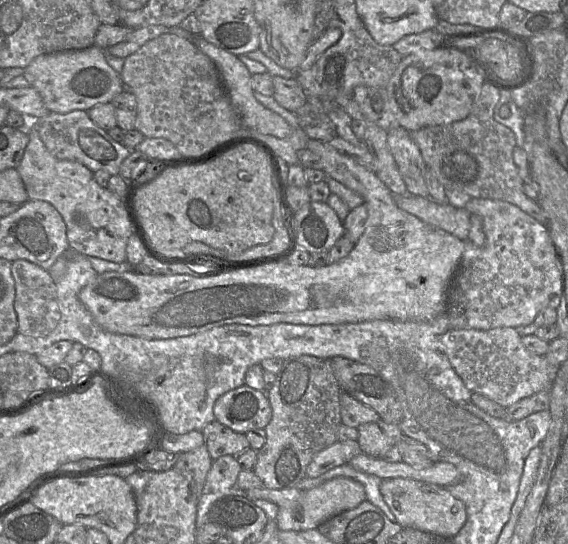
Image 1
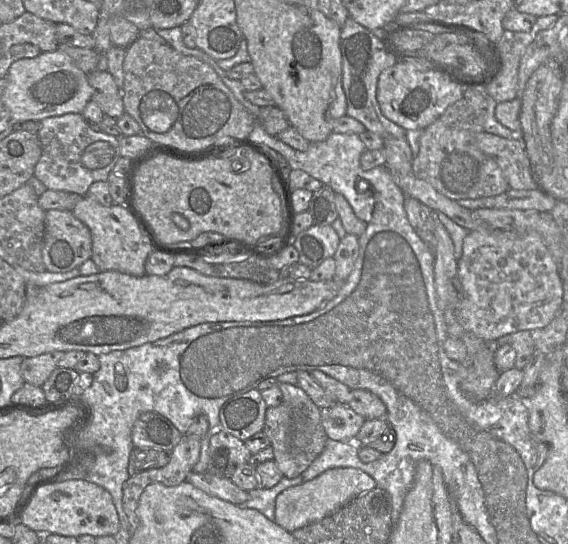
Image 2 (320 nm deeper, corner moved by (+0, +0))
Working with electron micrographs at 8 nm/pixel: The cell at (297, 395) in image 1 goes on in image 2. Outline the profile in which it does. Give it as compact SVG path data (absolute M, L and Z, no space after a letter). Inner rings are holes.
M285 402L277 407L267 408L263 432L269 438L273 448L273 460L286 478L295 478L301 475L324 450L328 439L322 425L318 426L312 434L303 434L298 431L294 425L292 410Z

